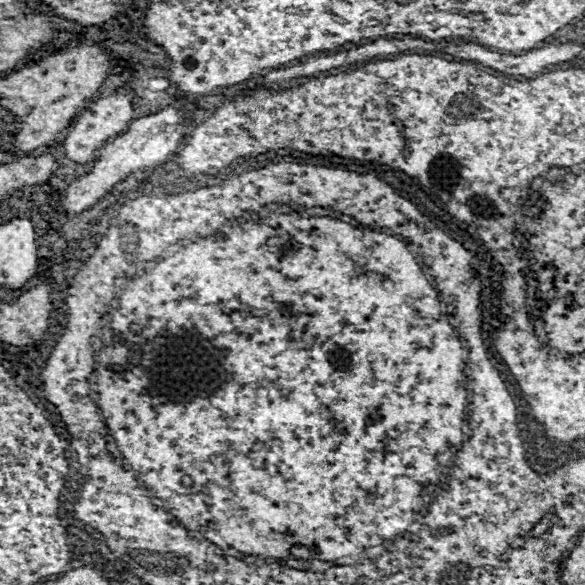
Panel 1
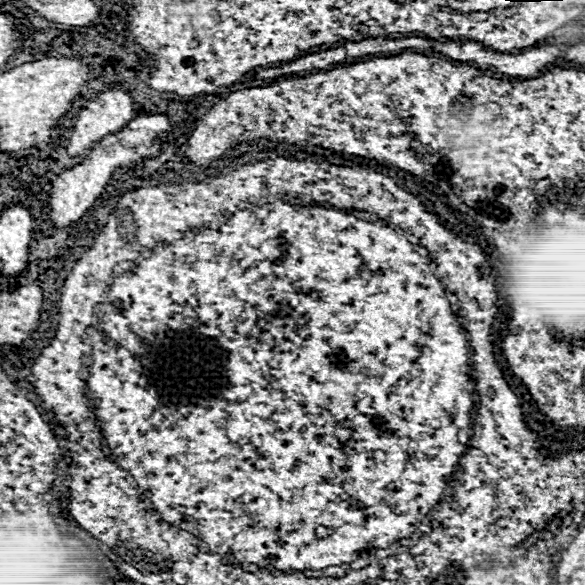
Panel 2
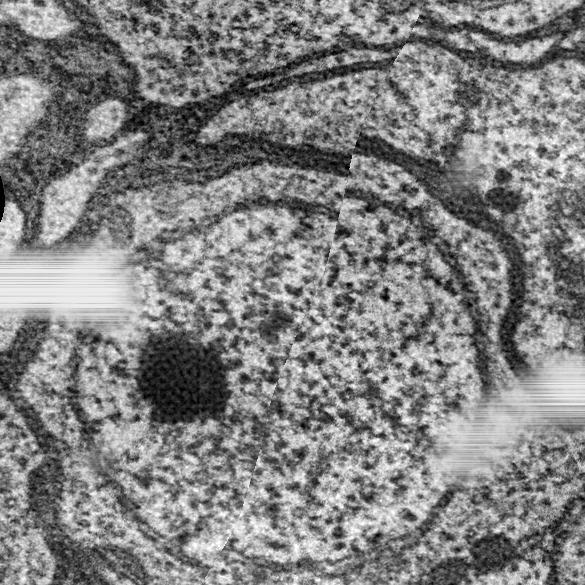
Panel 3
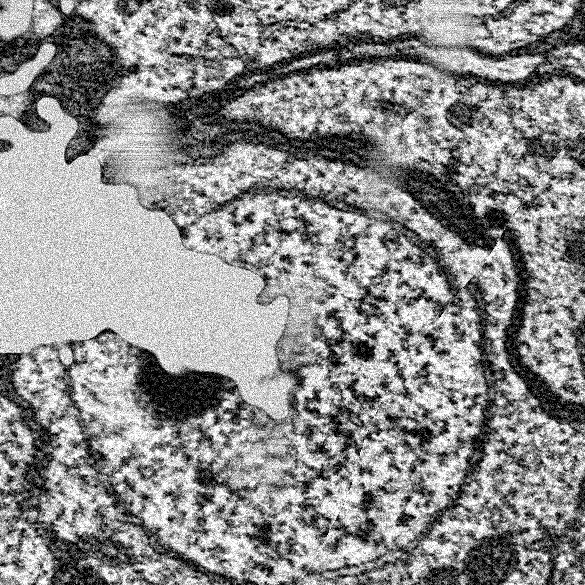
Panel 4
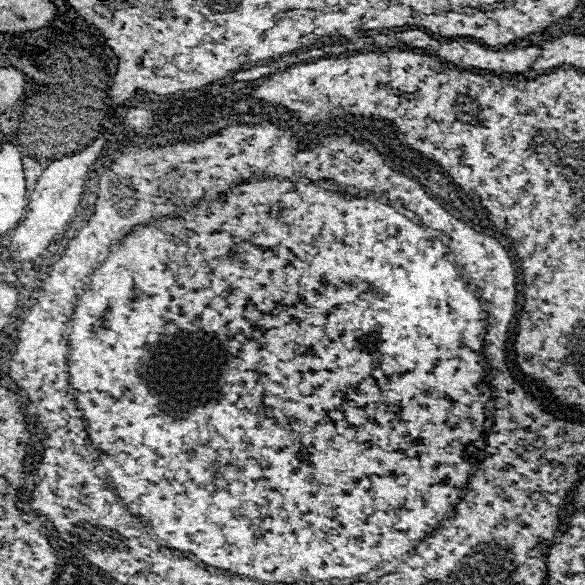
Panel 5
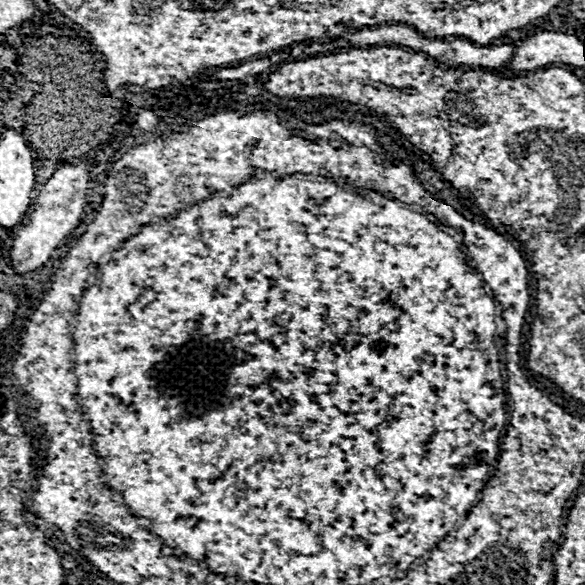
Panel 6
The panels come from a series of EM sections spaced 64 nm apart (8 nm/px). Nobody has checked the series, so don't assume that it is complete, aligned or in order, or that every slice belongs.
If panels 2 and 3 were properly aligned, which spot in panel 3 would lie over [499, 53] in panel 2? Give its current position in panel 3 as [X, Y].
[504, 42]

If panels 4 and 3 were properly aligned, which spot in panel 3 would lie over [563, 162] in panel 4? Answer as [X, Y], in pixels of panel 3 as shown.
[563, 159]

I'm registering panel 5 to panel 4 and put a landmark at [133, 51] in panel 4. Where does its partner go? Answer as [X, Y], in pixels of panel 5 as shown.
[138, 43]

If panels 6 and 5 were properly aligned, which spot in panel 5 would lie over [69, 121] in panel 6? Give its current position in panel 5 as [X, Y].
[59, 118]

